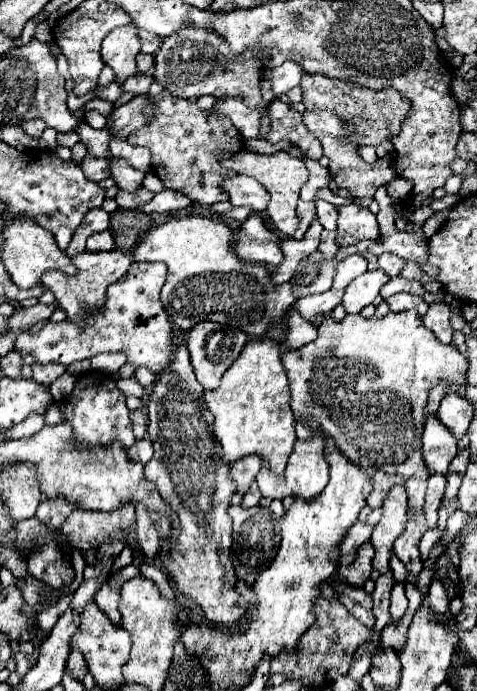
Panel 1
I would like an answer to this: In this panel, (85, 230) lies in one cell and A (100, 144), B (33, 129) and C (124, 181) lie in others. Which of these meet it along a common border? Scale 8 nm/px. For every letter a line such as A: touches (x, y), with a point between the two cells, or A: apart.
A: apart
B: apart
C: apart

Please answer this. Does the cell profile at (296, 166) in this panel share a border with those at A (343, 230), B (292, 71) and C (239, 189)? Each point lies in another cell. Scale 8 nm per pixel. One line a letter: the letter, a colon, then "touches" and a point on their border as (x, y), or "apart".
A: apart
B: apart
C: touches (260, 184)

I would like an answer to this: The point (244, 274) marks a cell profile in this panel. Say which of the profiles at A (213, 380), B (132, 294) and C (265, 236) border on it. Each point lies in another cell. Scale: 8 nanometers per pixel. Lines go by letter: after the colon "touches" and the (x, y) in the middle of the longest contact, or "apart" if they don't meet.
A: touches (221, 325)
B: touches (161, 288)
C: touches (238, 256)

